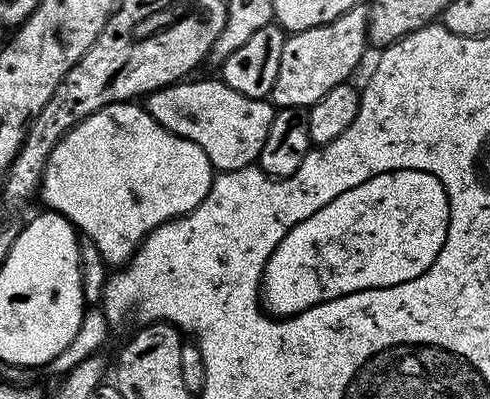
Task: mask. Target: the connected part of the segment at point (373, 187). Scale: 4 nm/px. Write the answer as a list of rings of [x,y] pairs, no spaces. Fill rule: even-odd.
[[[384,171],[367,181],[363,181],[359,185],[355,185],[351,189],[347,189],[347,193],[339,193],[339,197],[335,197],[327,205],[323,205],[315,213],[311,213],[311,217],[307,217],[303,221],[296,223],[283,237],[283,241],[279,241],[279,245],[265,262],[265,273],[262,275],[259,284],[259,295],[263,300],[264,306],[274,316],[292,317],[301,311],[311,309],[315,305],[326,303],[332,299],[338,299],[344,295],[350,295],[356,291],[399,285],[403,281],[411,281],[415,277],[419,277],[433,264],[435,257],[439,257],[439,249],[443,249],[445,238],[450,233],[449,198],[443,189],[443,185],[436,177],[426,171]]]

